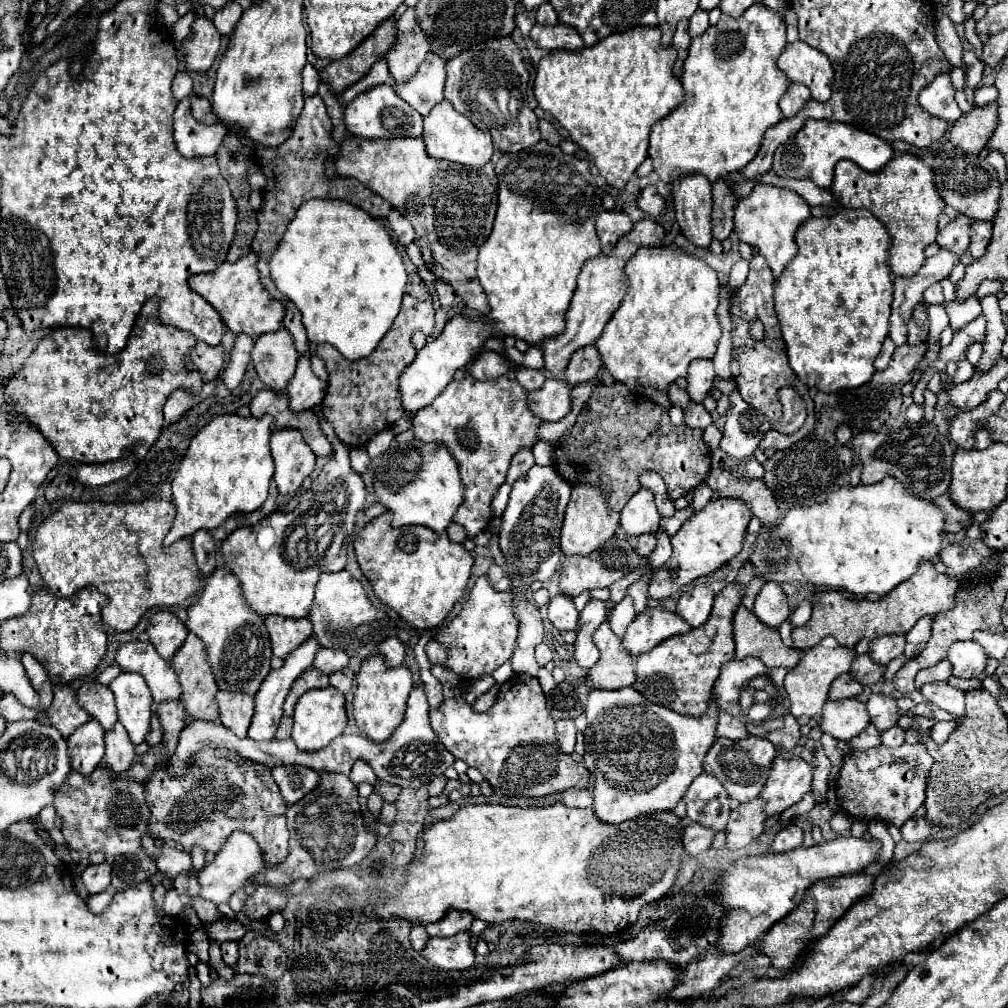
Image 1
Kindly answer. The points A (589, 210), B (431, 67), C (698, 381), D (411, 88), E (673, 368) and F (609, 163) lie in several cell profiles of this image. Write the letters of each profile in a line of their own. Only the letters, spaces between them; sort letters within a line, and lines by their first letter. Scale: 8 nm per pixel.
A
B D
C
E
F

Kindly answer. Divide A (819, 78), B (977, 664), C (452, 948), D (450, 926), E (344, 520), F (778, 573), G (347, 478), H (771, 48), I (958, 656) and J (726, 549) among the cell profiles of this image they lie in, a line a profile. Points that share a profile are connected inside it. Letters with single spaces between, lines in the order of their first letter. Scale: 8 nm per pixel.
A
B I
C
D
E G
F
H
J

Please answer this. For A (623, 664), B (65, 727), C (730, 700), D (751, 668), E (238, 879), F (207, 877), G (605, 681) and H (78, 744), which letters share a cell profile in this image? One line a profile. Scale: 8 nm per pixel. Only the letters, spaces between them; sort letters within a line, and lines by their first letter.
A G
B
C D
E F
H

